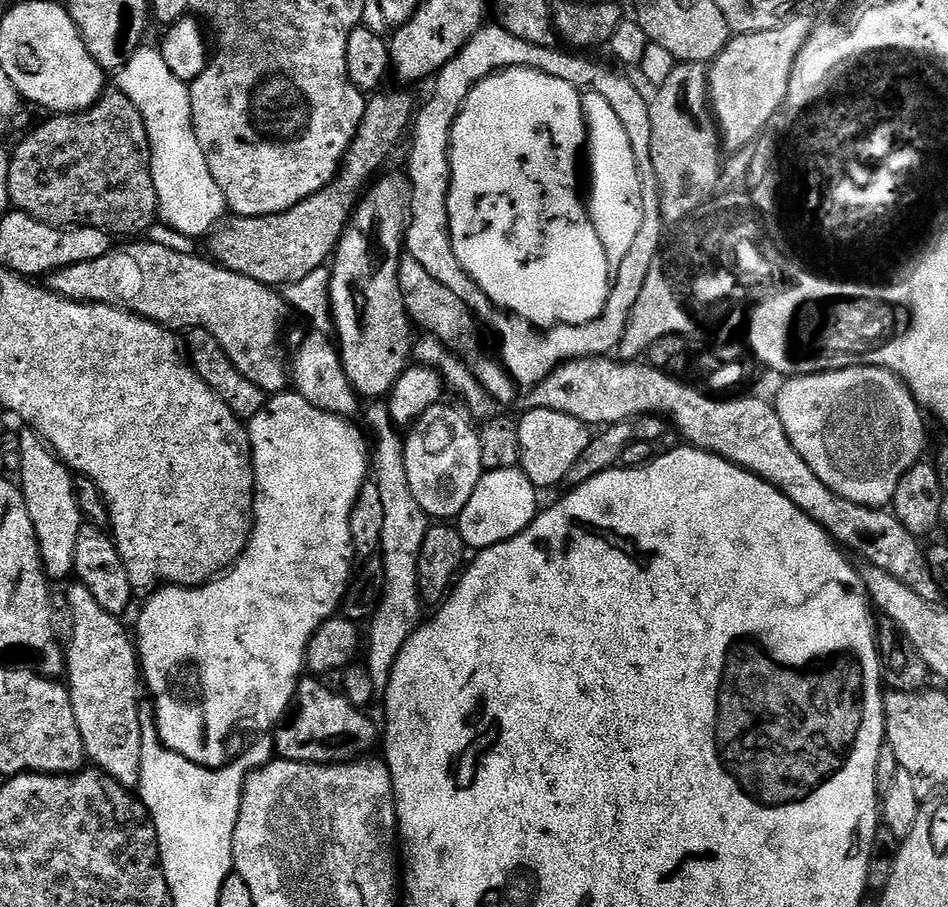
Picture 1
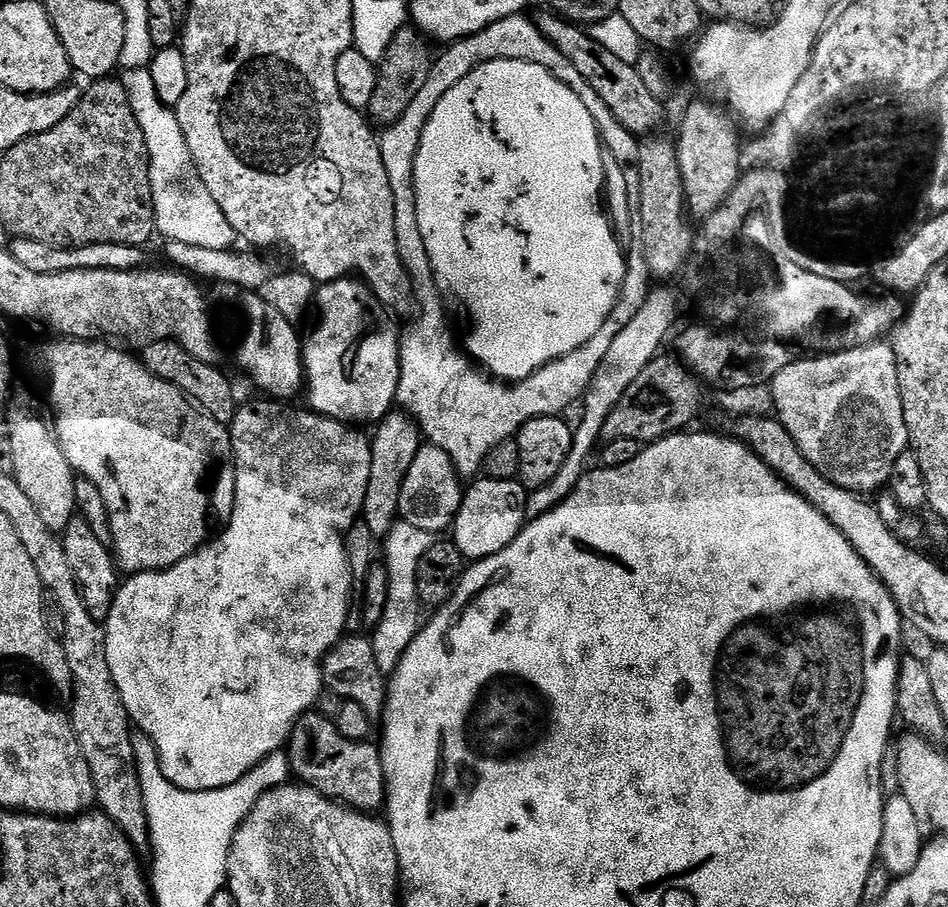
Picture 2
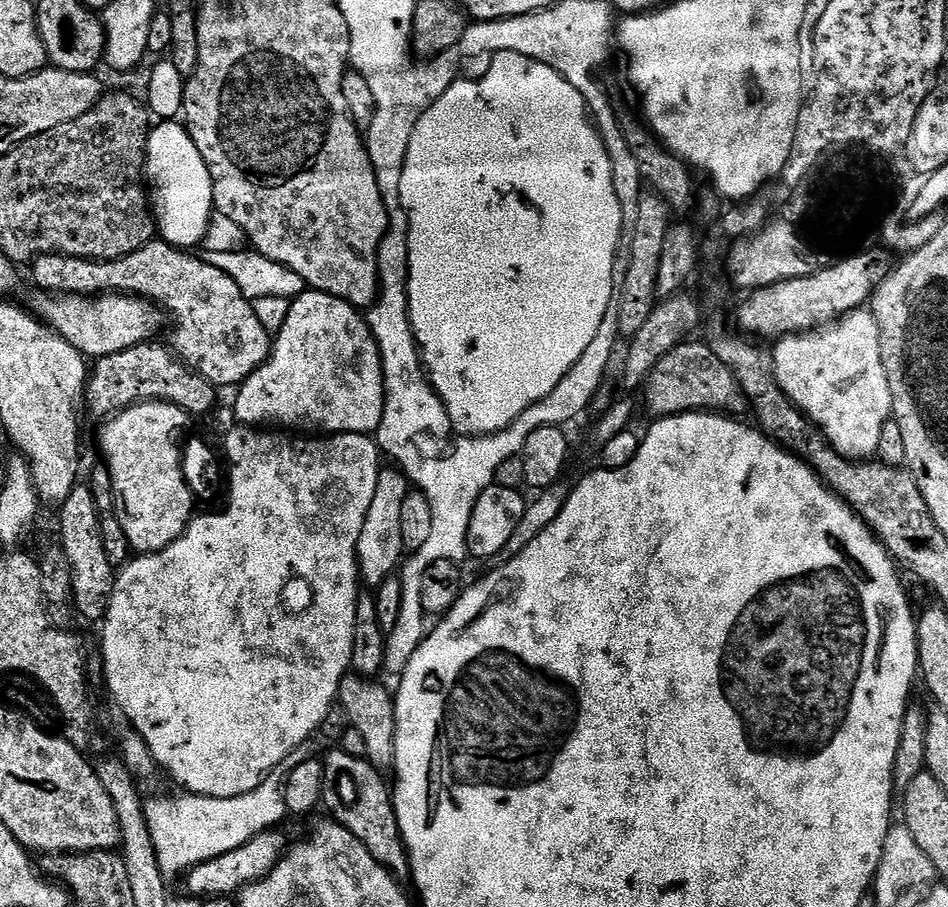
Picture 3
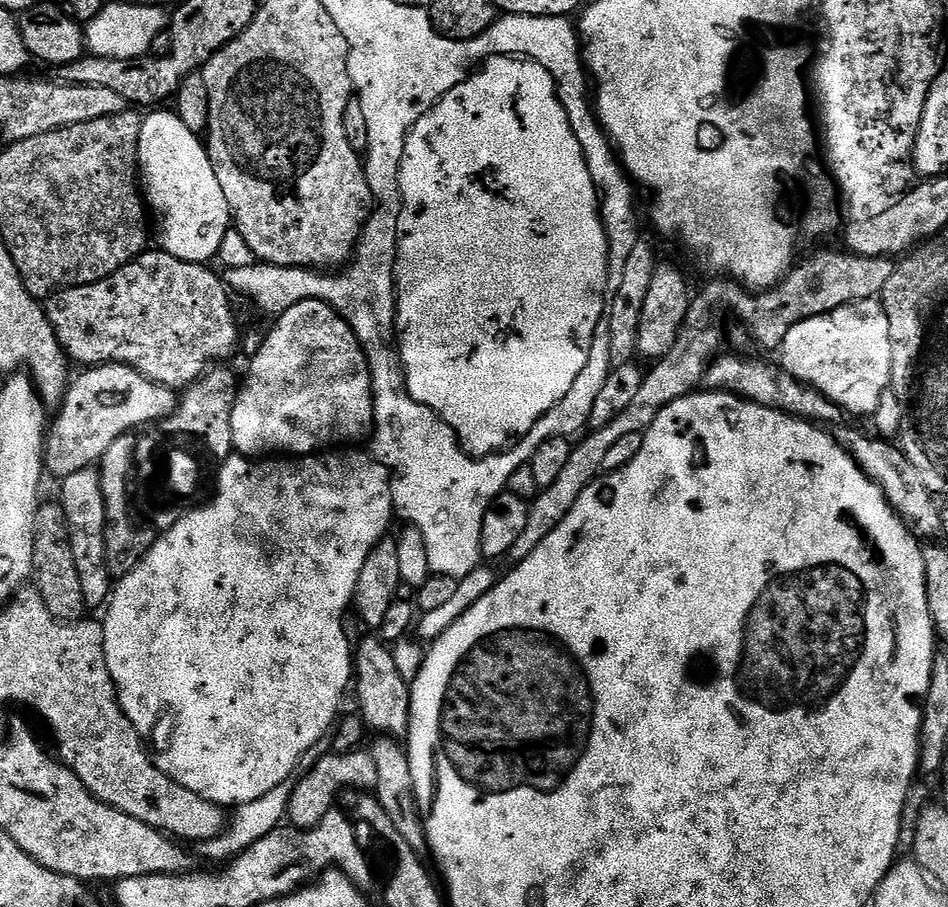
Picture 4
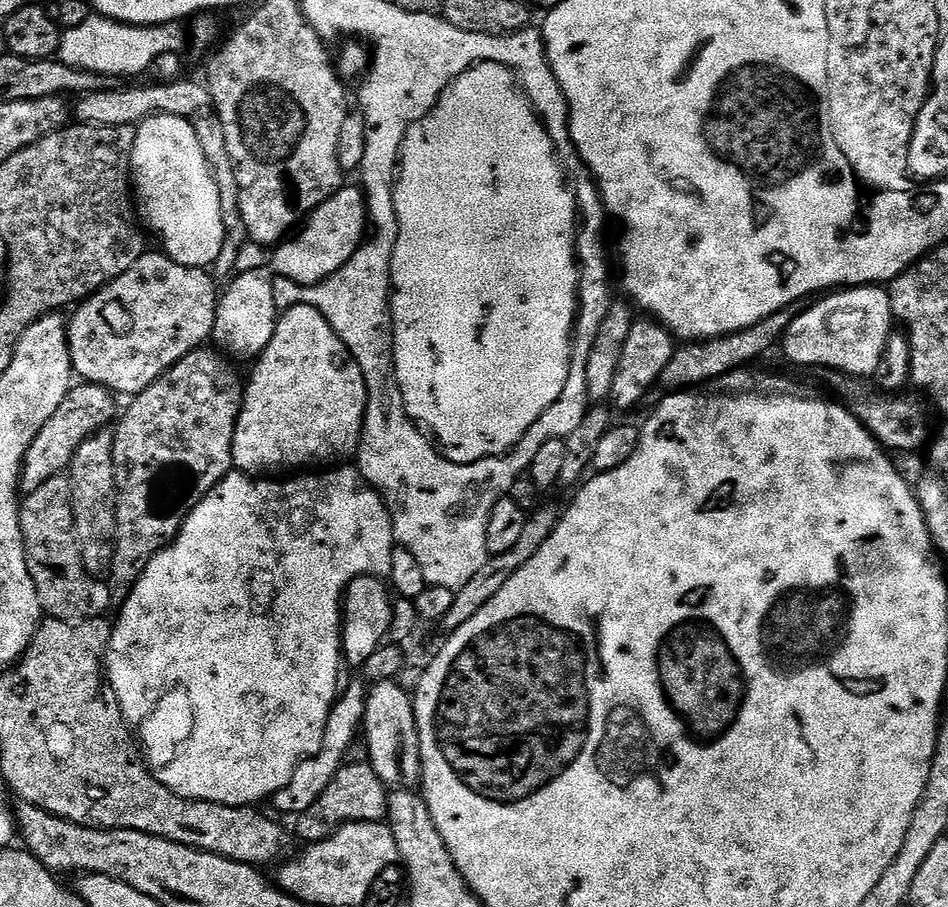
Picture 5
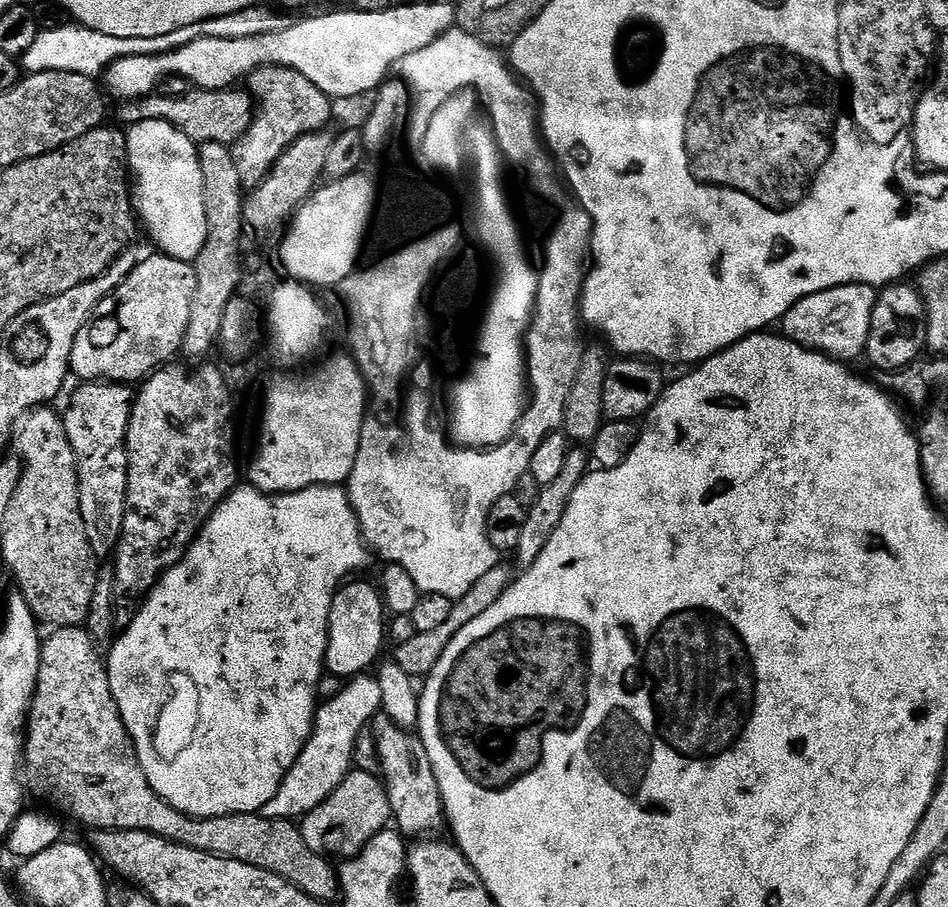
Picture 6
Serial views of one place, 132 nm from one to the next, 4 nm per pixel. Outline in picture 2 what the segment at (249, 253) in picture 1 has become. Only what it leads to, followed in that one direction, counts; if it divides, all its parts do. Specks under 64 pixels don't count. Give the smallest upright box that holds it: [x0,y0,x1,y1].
[366,26,434,126]

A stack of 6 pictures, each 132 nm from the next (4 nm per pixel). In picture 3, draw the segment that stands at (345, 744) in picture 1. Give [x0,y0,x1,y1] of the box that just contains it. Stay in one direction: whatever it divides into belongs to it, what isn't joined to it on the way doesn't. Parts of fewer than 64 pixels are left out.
[322,750,410,882]

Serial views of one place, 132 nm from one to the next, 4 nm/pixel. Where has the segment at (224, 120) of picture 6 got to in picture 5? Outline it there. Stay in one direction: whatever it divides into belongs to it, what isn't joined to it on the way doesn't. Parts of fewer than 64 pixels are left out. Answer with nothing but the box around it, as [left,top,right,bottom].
[74,78,212,126]

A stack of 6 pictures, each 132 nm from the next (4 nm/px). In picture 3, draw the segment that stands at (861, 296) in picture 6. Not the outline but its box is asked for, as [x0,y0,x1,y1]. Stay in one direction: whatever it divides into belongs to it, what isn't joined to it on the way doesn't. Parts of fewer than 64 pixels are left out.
[774,310,893,460]

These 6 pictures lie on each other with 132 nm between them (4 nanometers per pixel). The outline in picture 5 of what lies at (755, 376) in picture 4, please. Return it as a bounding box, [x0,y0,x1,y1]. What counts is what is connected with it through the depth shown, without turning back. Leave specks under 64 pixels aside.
[814,368,929,453]

